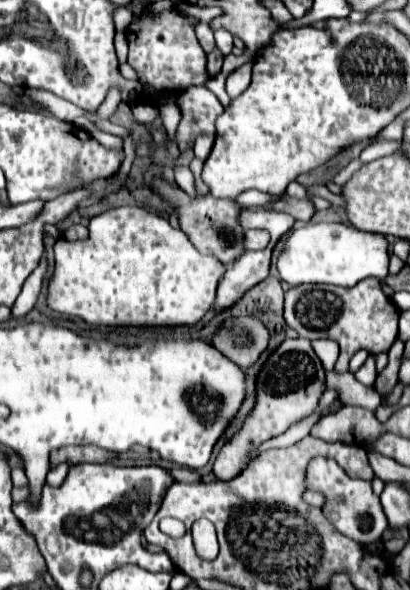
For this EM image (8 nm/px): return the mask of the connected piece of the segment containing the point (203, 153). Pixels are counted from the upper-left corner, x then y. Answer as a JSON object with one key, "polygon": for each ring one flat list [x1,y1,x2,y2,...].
{"polygon":[[198,134,196,142,194,142,194,154,196,154,196,158,206,160,210,150,212,150,212,144,214,144,214,140,210,138,210,134]]}

